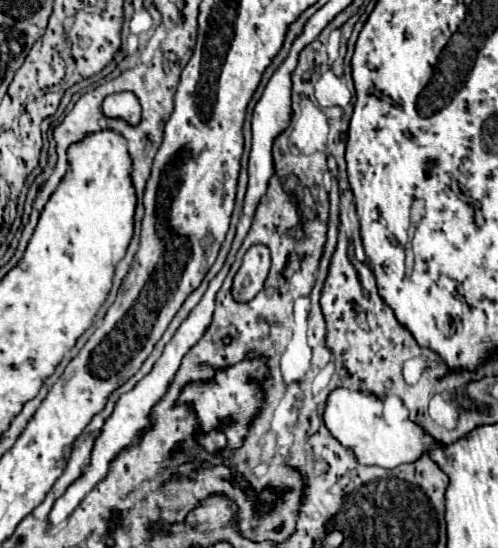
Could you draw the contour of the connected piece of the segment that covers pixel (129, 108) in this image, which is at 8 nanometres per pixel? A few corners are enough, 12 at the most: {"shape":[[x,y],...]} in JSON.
{"shape":[[132,91],[108,95],[102,111],[138,125],[140,103]]}

